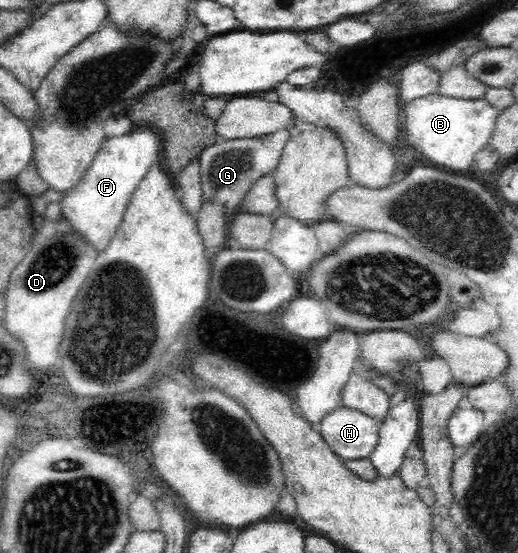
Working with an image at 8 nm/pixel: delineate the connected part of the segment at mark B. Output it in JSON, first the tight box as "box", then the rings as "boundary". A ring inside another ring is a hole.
{"box":[402,93,498,169],"boundary":[[[438,93],[419,97],[402,105],[404,119],[402,135],[412,147],[418,147],[434,165],[448,169],[472,167],[476,153],[490,141],[496,126],[498,110],[490,107],[483,97],[473,100],[456,99]]]}

